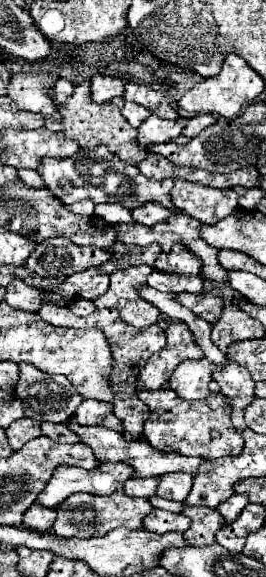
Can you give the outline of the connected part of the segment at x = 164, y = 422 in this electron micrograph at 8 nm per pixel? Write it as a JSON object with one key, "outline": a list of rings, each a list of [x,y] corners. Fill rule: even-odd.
{"outline":[[[137,390],[137,396],[147,404],[149,418],[145,422],[145,440],[157,450],[179,450],[185,456],[199,456],[207,460],[223,456],[239,456],[243,438],[231,424],[231,406],[221,392],[211,392],[203,400],[181,400],[173,390]]]}

